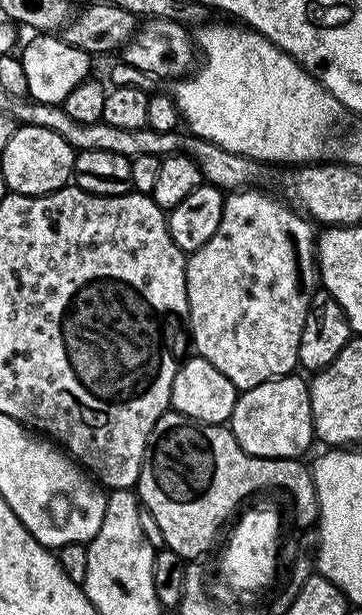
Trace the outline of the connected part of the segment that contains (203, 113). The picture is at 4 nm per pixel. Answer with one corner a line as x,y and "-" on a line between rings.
209,21
195,32
194,42
202,58
195,70
175,80
173,87
176,88
171,88
170,94
176,100
181,120
186,127
188,123
187,130
200,139
222,145
222,149
230,149
230,153
245,155
269,165
307,165
319,160
336,131
336,122
342,116
340,102
299,61
287,55
266,36
247,25
227,22

